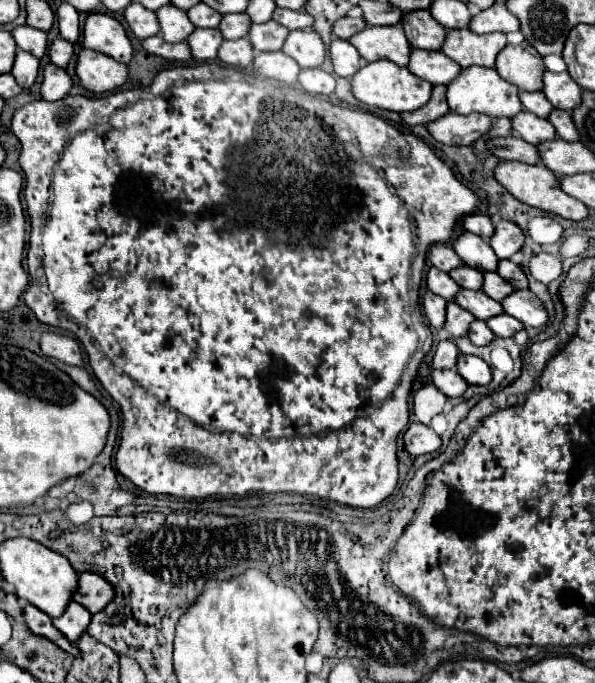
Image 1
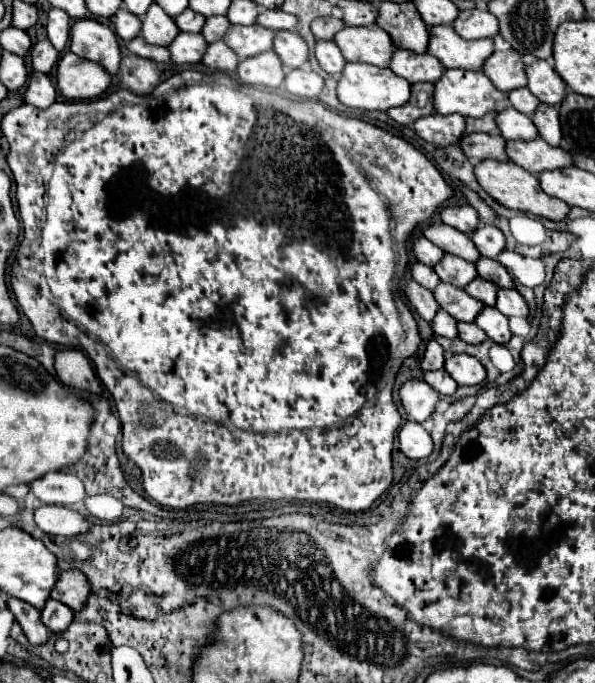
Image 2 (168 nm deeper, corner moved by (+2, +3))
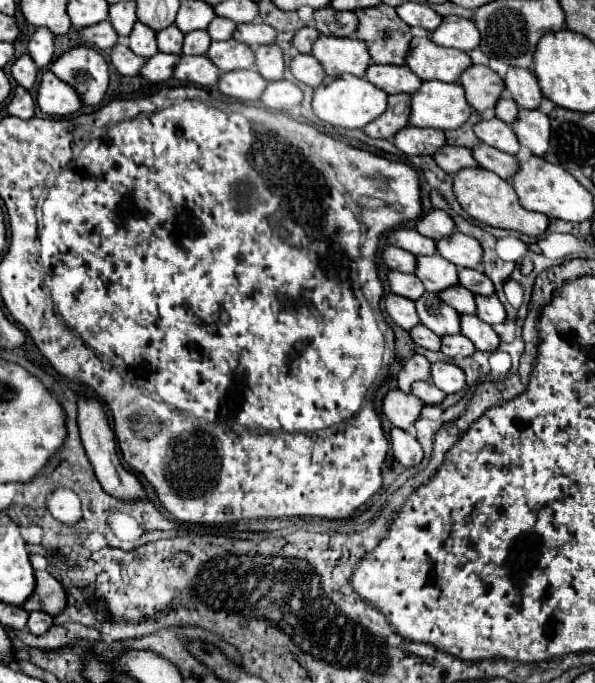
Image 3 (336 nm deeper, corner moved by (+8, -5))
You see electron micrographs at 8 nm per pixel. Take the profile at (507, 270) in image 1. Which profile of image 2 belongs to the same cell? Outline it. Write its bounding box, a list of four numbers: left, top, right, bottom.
[474,257,514,289]

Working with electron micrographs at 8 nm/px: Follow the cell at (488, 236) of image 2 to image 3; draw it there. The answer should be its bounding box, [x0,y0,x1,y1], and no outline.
[436,231,484,269]

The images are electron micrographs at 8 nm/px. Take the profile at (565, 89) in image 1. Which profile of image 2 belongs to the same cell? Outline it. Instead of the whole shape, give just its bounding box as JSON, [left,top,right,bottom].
[526,61,566,105]

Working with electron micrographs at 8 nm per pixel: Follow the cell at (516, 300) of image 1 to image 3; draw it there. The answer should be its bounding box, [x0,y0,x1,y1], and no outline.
[476,295,506,325]

